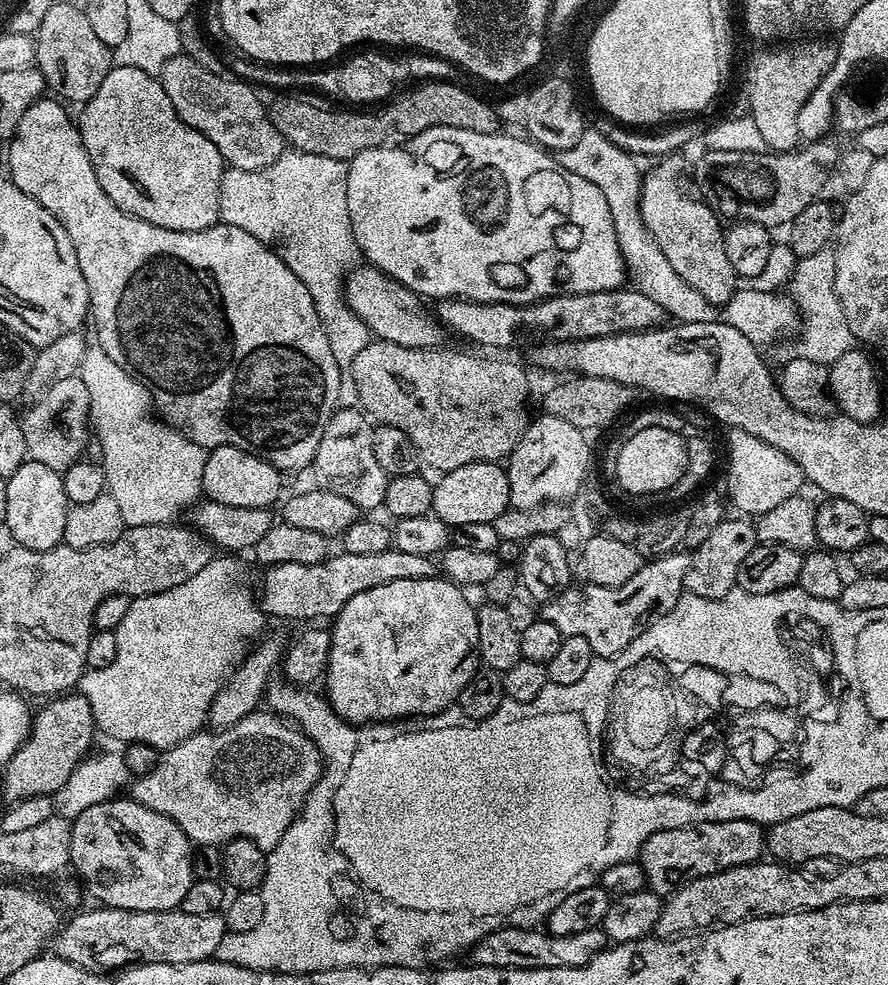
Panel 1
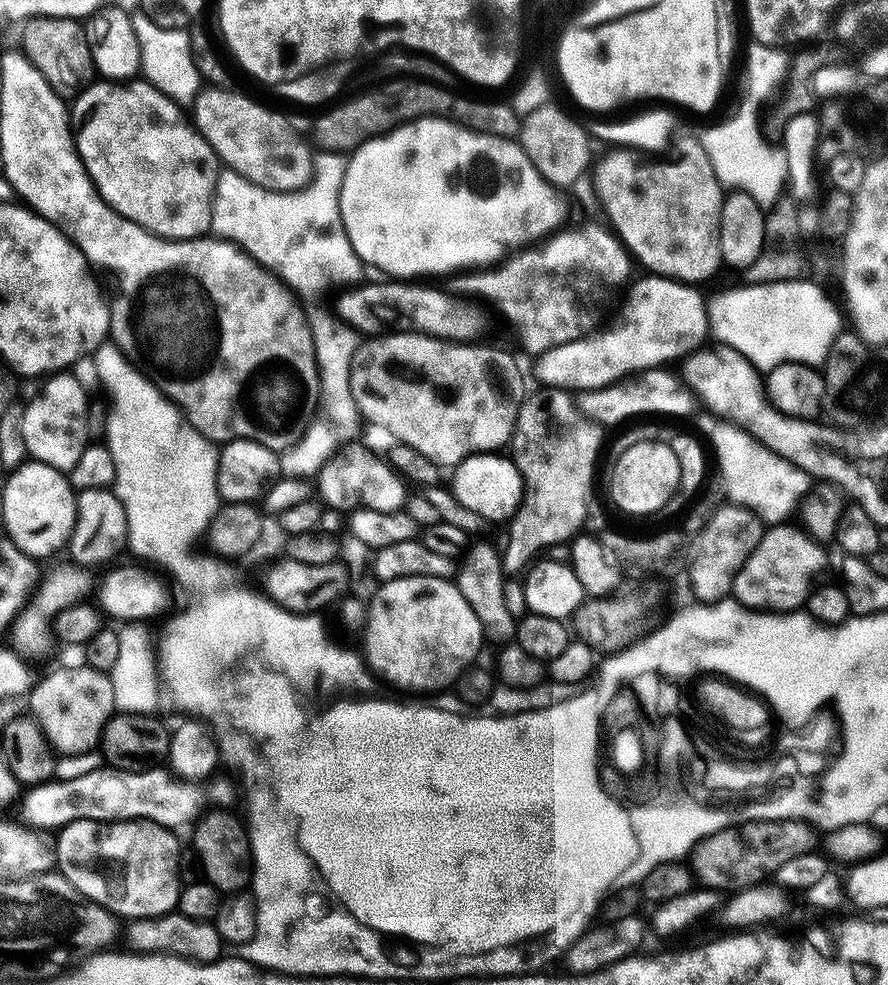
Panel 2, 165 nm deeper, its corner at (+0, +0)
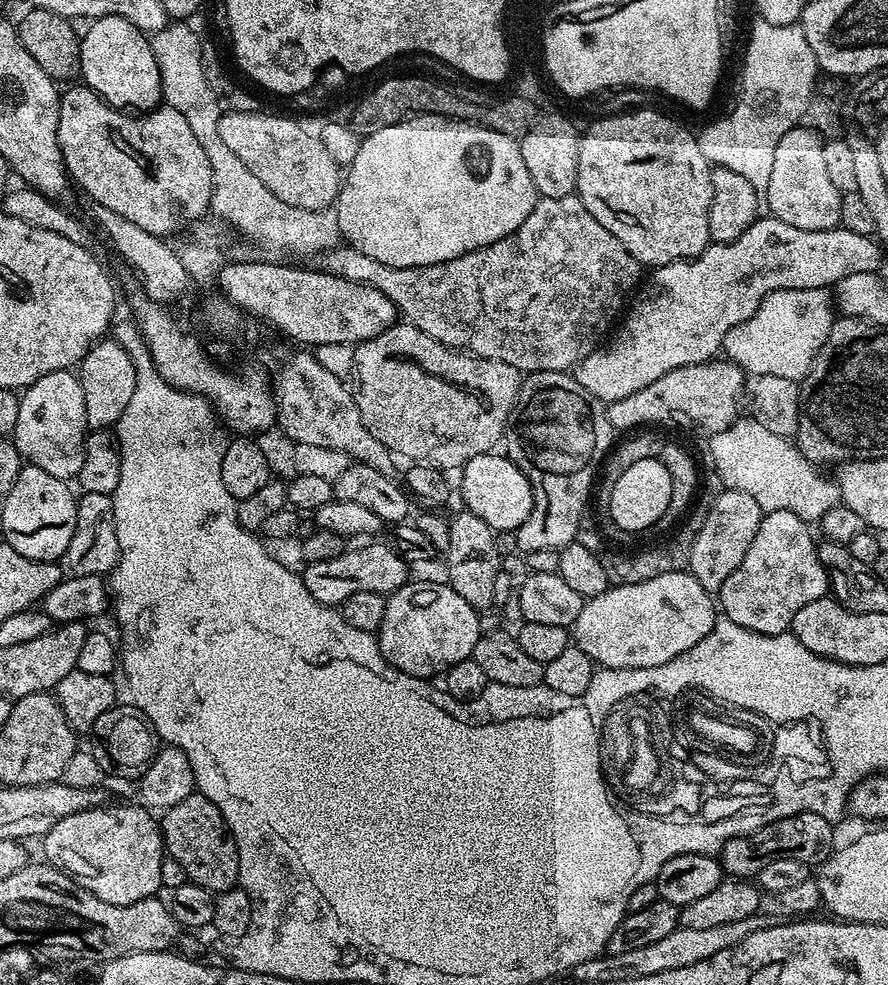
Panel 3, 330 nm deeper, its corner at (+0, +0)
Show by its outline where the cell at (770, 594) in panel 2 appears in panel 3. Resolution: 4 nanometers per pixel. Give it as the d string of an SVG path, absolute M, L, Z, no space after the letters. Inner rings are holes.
M786 510L767 513L761 519L746 558L720 587L718 604L727 620L758 634L782 636L791 629L794 614L802 606L829 595L828 571L818 558L817 541L808 528L809 521Z

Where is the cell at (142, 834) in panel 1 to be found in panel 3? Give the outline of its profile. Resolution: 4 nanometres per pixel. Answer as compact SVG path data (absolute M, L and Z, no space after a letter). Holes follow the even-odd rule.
M133 804L88 808L84 812L70 814L70 818L62 818L62 822L58 822L42 837L43 859L71 876L87 892L93 892L111 904L126 906L153 899L159 893L156 891L161 891L162 888L162 862L166 855L164 836L160 833L157 817L149 809Z

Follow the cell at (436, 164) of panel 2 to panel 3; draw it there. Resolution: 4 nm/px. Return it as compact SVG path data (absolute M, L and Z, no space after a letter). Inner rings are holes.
M425 114L403 120L401 124L386 126L386 130L378 130L378 134L370 134L361 139L358 155L352 164L347 165L334 211L338 218L341 237L351 247L362 250L362 254L370 254L370 258L378 258L378 262L386 262L386 266L409 268L410 266L426 266L427 264L446 262L450 258L458 258L462 254L472 252L475 248L493 244L495 240L508 236L514 230L518 230L518 226L522 226L522 222L526 222L530 210L534 210L537 199L538 193L535 184L531 180L530 171L522 160L520 145L517 141L510 139L506 134L498 134L489 128L481 128L478 124Z

